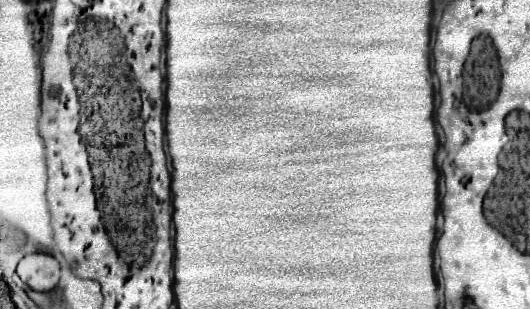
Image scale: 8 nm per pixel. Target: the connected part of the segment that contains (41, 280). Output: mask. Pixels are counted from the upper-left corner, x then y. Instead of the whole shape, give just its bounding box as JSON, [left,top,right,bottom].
[16,253,60,291]

